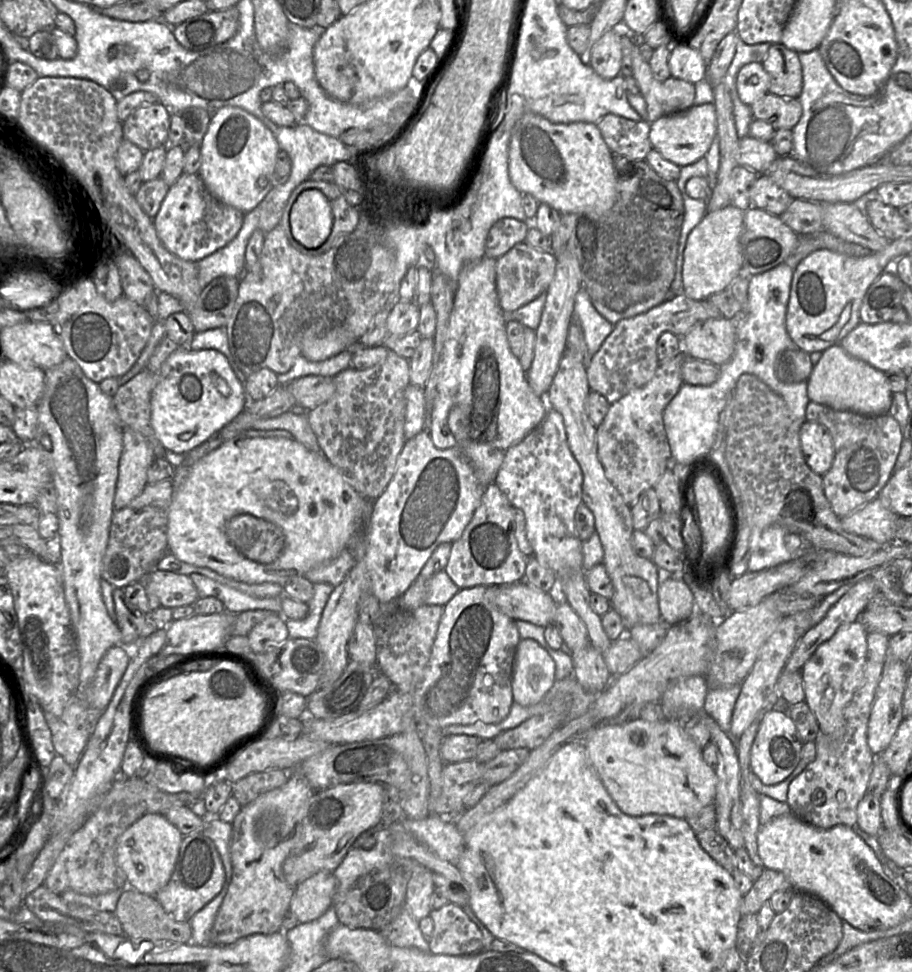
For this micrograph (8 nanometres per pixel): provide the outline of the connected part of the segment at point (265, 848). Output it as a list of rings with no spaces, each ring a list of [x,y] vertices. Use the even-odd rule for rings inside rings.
[[[290,773],[282,786],[242,806],[234,818],[230,844],[232,879],[209,934],[211,945],[231,945],[252,934],[281,930],[294,887],[285,880],[282,865],[300,838],[300,824],[316,791],[298,773]]]

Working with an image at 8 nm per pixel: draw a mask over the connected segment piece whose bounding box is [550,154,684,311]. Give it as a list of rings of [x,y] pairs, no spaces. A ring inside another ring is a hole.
[[[613,154],[613,161],[617,178],[617,199],[611,211],[601,219],[592,219],[578,213],[561,214],[559,224],[550,236],[550,239],[551,252],[555,257],[560,256],[561,253],[569,253],[577,258],[581,269],[581,286],[586,290],[591,300],[597,300],[614,311],[624,311],[629,306],[645,301],[660,292],[670,291],[670,286],[676,272],[678,243],[684,220],[684,201],[677,183],[660,177],[646,160],[630,160],[623,156]]]

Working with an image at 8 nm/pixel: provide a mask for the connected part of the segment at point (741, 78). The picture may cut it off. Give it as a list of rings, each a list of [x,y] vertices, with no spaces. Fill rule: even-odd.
[[[761,63],[744,65],[736,77],[736,90],[741,101],[751,106],[769,93],[770,77]]]

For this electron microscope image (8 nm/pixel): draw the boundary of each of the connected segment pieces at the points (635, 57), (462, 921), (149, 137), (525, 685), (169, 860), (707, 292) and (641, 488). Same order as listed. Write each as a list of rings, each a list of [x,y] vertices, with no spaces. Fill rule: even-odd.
[[[633,44],[632,49],[633,77],[639,84],[640,94],[647,105],[647,122],[650,124],[657,119],[670,114],[684,112],[694,106],[695,84],[670,76],[665,81],[657,80],[651,70],[649,62],[643,59],[639,47]]]
[[[449,902],[439,909],[432,909],[429,917],[434,923],[429,941],[432,954],[461,956],[482,951],[482,932],[462,907]]]
[[[156,102],[138,107],[123,121],[123,136],[144,152],[168,146],[168,131],[172,111]]]
[[[531,638],[521,639],[513,665],[513,701],[522,706],[540,702],[555,683],[555,671],[555,662],[545,648]]]
[[[146,813],[119,837],[116,859],[123,870],[127,886],[155,896],[170,880],[178,858],[183,834],[162,813]]]
[[[727,206],[706,212],[688,236],[682,268],[683,293],[694,300],[706,300],[711,295],[730,289],[731,282],[742,273],[743,259],[740,236],[744,228],[744,211]]]
[[[680,351],[670,360],[660,363],[653,378],[610,406],[604,421],[597,428],[598,456],[608,479],[631,505],[638,497],[656,485],[673,462],[663,414],[666,406],[684,384],[681,367],[687,355]]]

